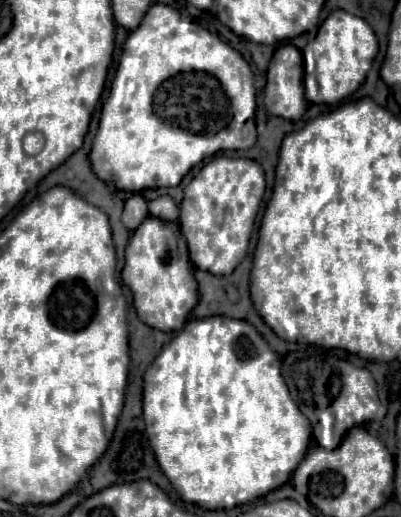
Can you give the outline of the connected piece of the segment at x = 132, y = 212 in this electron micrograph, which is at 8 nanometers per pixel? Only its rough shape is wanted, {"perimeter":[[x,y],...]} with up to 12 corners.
{"perimeter":[[140,194],[126,200],[122,224],[136,230],[148,216],[148,202]]}

